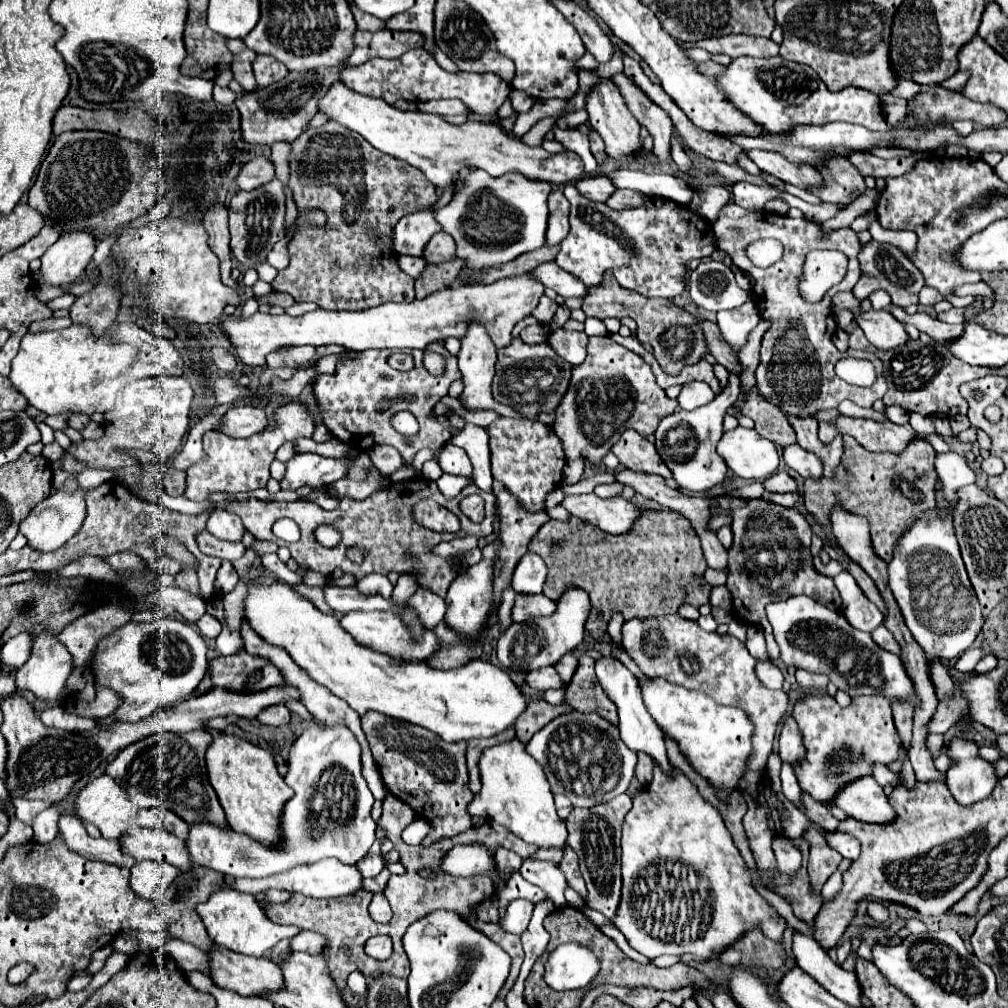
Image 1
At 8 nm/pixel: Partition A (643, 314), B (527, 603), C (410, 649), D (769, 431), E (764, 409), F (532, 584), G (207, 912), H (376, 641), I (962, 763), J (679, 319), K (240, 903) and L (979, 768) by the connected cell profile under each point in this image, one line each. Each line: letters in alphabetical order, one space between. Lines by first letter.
A J
B
C H
D E
F
G K
I L

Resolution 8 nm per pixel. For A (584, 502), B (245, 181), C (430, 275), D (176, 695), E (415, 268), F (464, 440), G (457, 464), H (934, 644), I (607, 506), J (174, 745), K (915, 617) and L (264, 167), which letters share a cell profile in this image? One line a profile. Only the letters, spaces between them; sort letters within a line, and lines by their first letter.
A I
B L
C
D
E
F
G
H K
J

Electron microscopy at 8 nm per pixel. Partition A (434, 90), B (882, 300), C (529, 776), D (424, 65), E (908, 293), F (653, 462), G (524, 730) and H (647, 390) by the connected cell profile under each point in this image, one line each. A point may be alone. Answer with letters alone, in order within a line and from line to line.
A D
B
C
E
F
G
H

